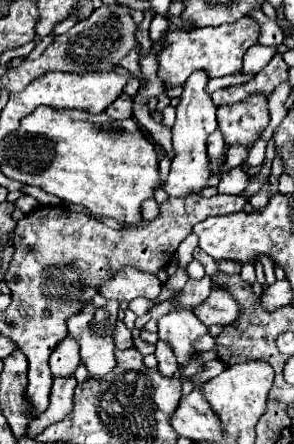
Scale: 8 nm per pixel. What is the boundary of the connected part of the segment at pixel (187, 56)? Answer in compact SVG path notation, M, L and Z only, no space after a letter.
M242 17L236 23L220 25L220 27L200 27L192 31L180 31L174 29L164 41L162 51L158 53L160 71L158 75L166 81L166 85L182 85L190 73L196 69L204 69L208 77L224 77L238 73L242 69L242 57L248 51L248 47L258 43L260 25L252 17Z

